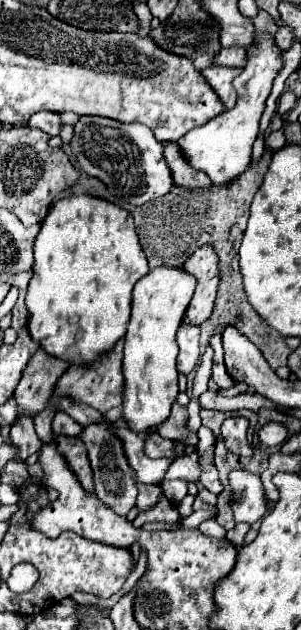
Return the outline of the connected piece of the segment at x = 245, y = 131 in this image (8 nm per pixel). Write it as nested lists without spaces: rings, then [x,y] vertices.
[[[264,33],[264,37],[258,37],[256,45],[250,47],[248,65],[244,67],[242,75],[234,79],[234,89],[238,91],[236,107],[214,117],[206,125],[192,129],[190,133],[176,141],[176,145],[182,147],[184,159],[194,169],[204,171],[214,185],[226,185],[228,181],[232,183],[234,179],[238,179],[238,175],[242,175],[242,171],[248,169],[252,143],[258,135],[258,121],[264,111],[264,101],[270,95],[276,71],[282,67],[280,53],[282,51],[270,41],[268,33]]]

